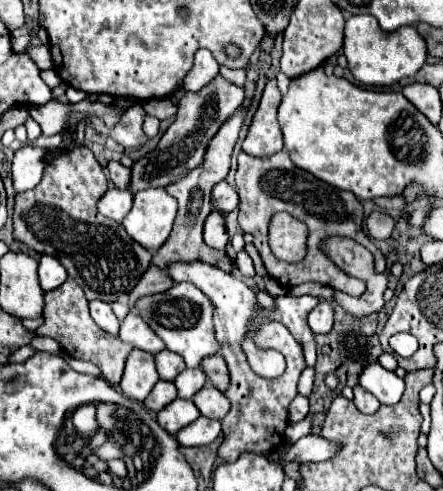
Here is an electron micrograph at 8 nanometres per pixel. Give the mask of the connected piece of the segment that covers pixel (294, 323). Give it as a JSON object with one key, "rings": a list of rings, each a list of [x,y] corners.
{"rings":[[[280,296],[280,298],[276,298],[274,312],[260,308],[260,316],[256,318],[256,326],[262,320],[282,322],[292,332],[292,336],[302,344],[306,364],[314,366],[316,364],[316,342],[314,342],[312,332],[306,324],[306,316],[318,302],[320,302],[320,298],[314,298],[314,296]]]}

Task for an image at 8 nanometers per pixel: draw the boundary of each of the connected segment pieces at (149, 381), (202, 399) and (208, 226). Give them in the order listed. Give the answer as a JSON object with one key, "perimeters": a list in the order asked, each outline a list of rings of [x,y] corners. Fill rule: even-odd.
{"perimeters":[[[[132,350],[126,360],[124,376],[120,382],[122,392],[132,400],[142,402],[158,380],[160,378],[154,366],[154,356],[144,350]]],[[[204,386],[198,394],[194,394],[192,402],[196,404],[202,416],[214,418],[214,420],[222,420],[230,408],[230,402],[226,400],[226,396],[218,392],[214,386]]],[[[210,212],[210,216],[206,218],[204,224],[204,240],[208,246],[212,246],[214,250],[224,250],[228,244],[228,232],[226,232],[226,224],[224,218],[218,212]]]]}

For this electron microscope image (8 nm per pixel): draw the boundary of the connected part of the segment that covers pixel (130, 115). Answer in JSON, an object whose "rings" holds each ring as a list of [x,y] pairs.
{"rings":[[[140,104],[126,110],[122,114],[120,122],[112,128],[106,126],[102,120],[92,120],[92,124],[94,124],[94,130],[98,134],[114,138],[124,148],[138,148],[138,146],[144,146],[148,142],[148,136],[144,134],[144,130],[140,126]]]}

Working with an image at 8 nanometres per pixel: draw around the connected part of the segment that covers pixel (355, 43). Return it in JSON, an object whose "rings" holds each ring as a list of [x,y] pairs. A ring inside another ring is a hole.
{"rings":[[[350,16],[344,26],[344,56],[348,60],[348,68],[350,68],[352,76],[360,84],[364,84],[364,86],[392,86],[400,78],[414,76],[414,72],[418,72],[418,68],[422,68],[422,64],[426,62],[426,42],[422,40],[422,36],[418,34],[418,30],[414,26],[406,26],[406,28],[400,28],[398,32],[388,34],[388,32],[380,30],[378,20],[374,20],[374,16]]]}

